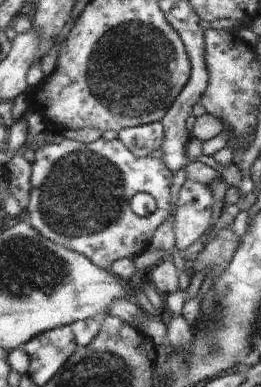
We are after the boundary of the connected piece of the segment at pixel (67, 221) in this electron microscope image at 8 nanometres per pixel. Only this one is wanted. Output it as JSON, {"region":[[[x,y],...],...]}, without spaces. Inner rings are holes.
{"region":[[[54,124],[48,125],[46,132],[51,136],[35,152],[35,160],[31,163],[31,196],[24,210],[26,221],[46,239],[85,255],[105,270],[110,271],[116,260],[141,255],[147,250],[154,231],[168,219],[174,209],[174,205],[170,204],[171,168],[161,158],[136,157],[118,137],[113,140],[99,138],[85,144],[66,138]],[[140,192],[150,193],[157,203],[154,213],[145,217],[134,214],[130,208],[130,199]]]}

